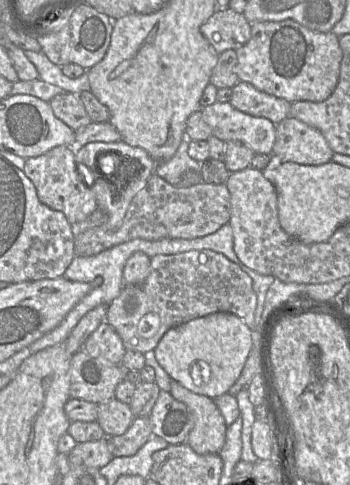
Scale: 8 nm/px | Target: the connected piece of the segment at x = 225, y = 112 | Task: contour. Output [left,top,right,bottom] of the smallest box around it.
[201,101,276,154]

